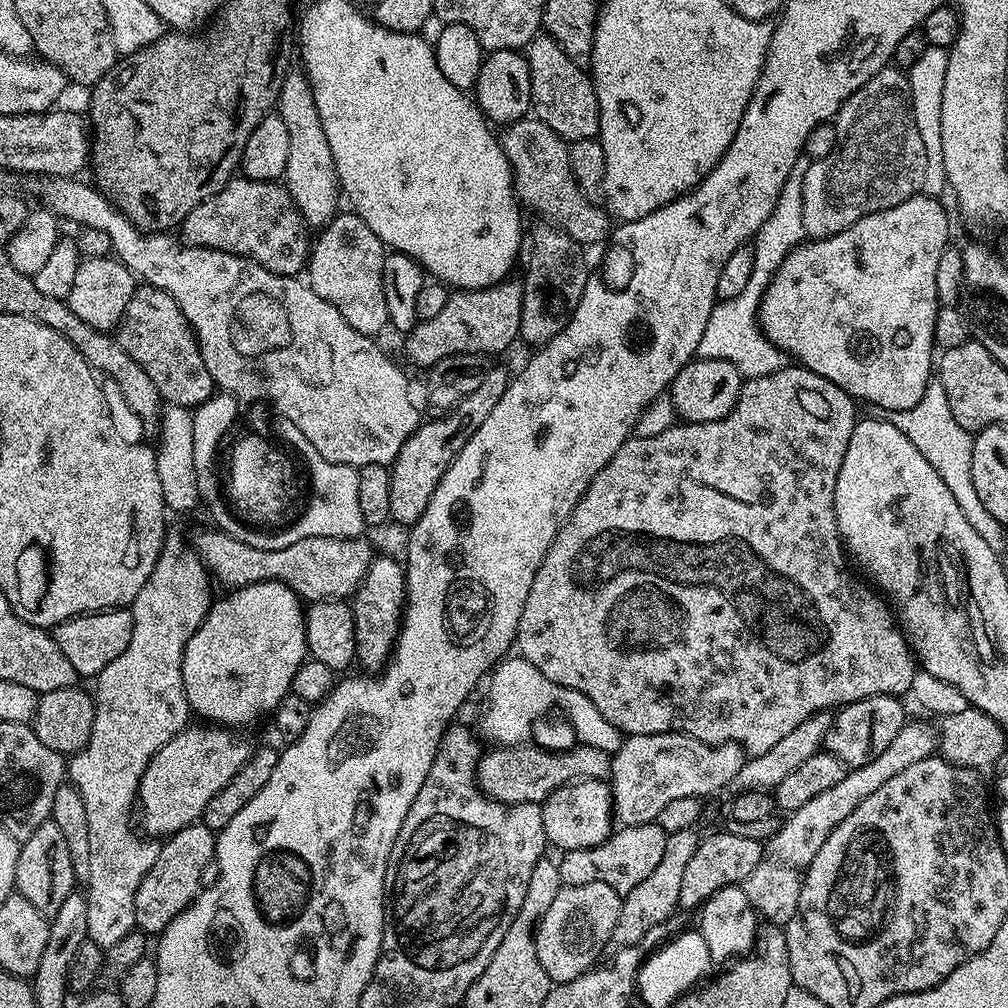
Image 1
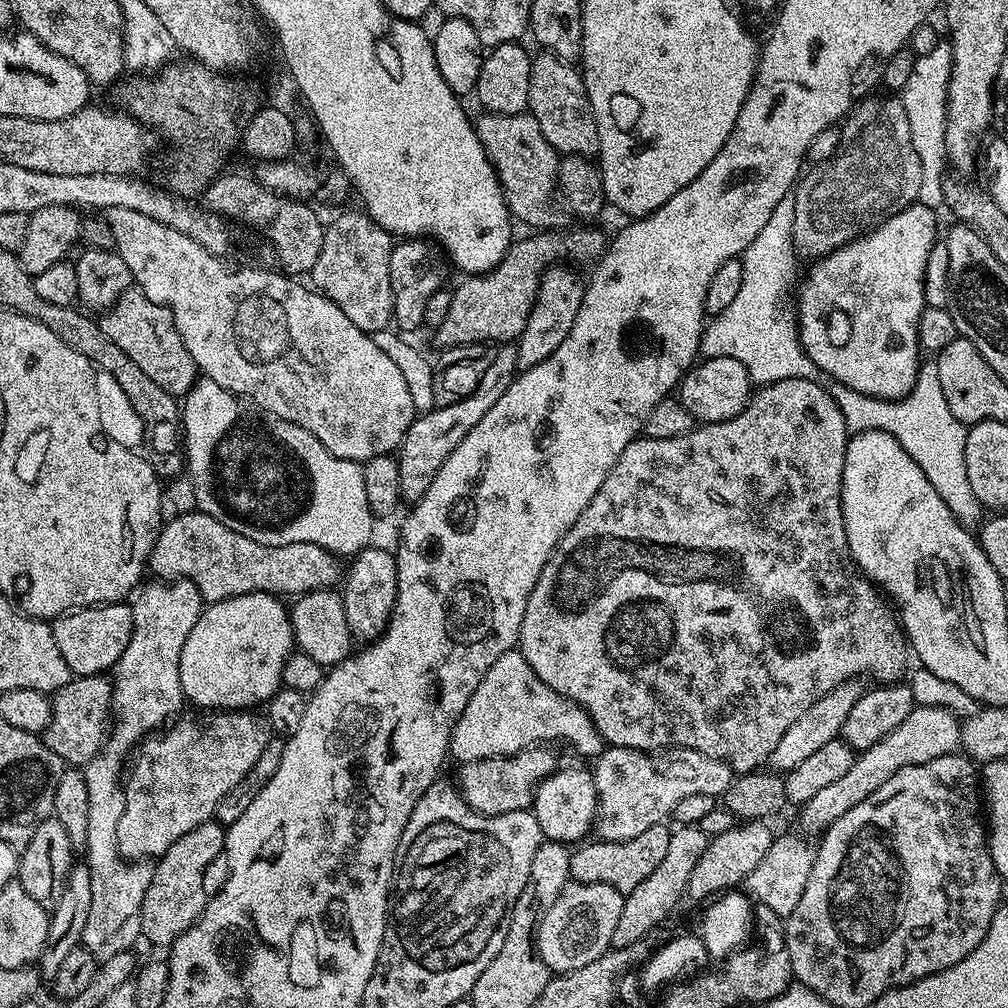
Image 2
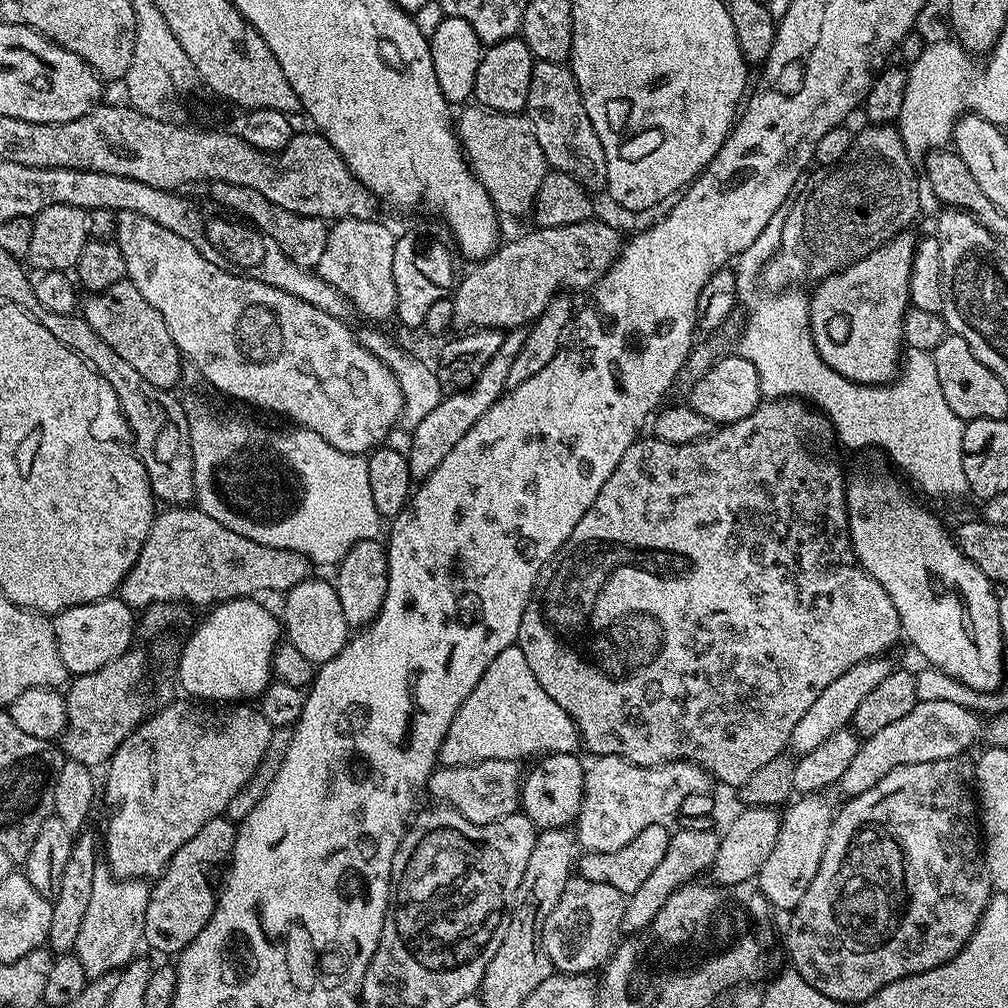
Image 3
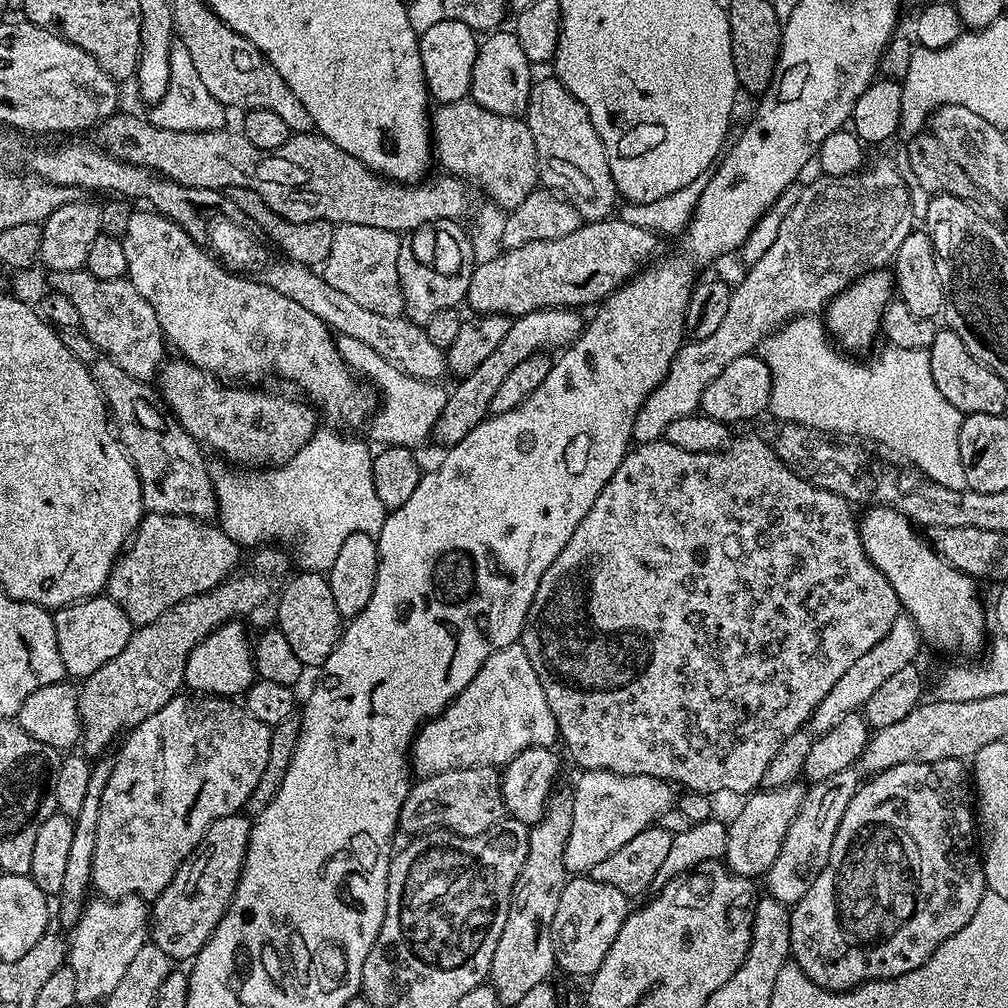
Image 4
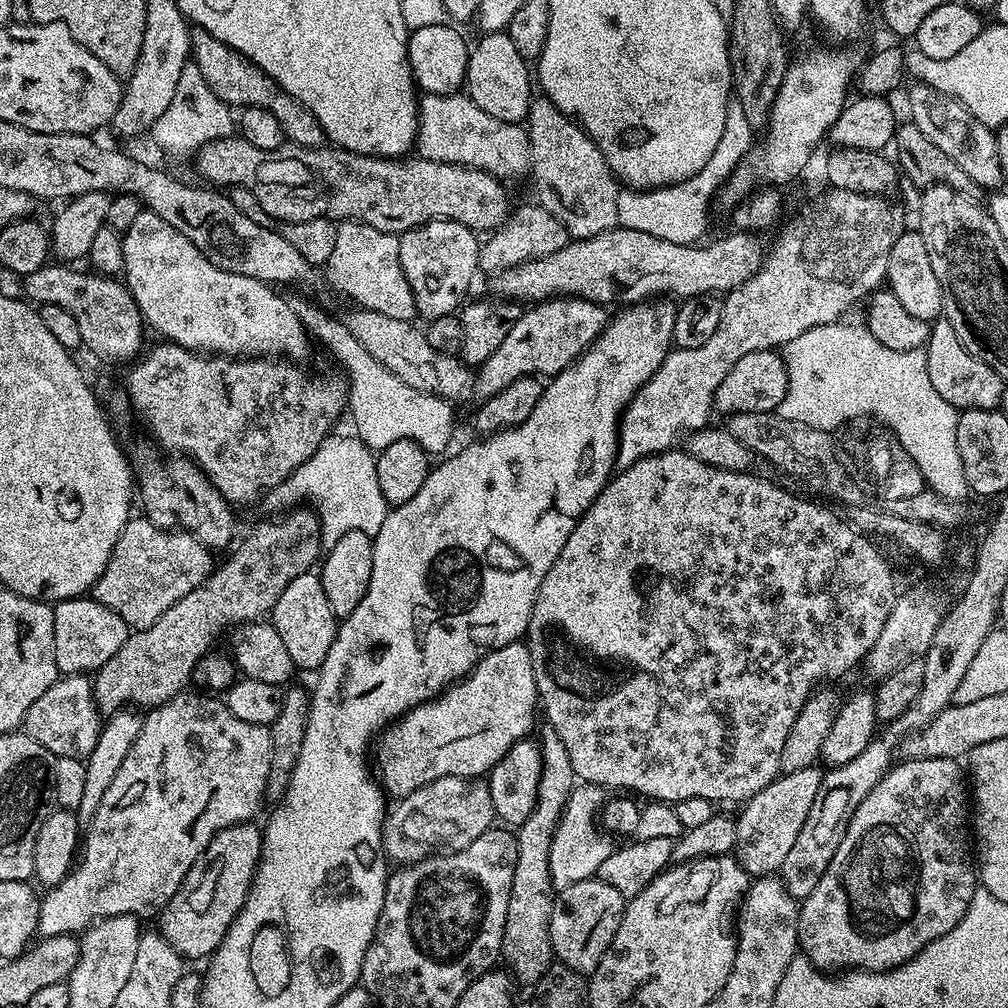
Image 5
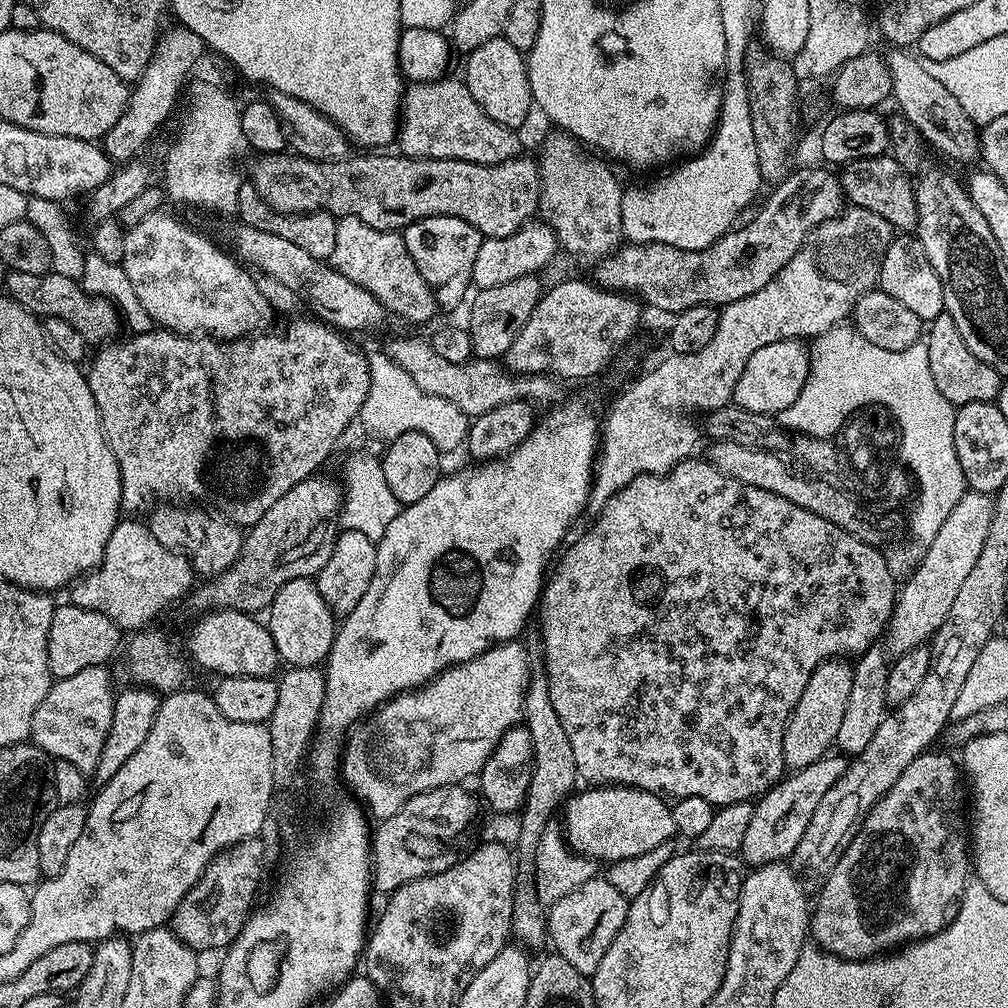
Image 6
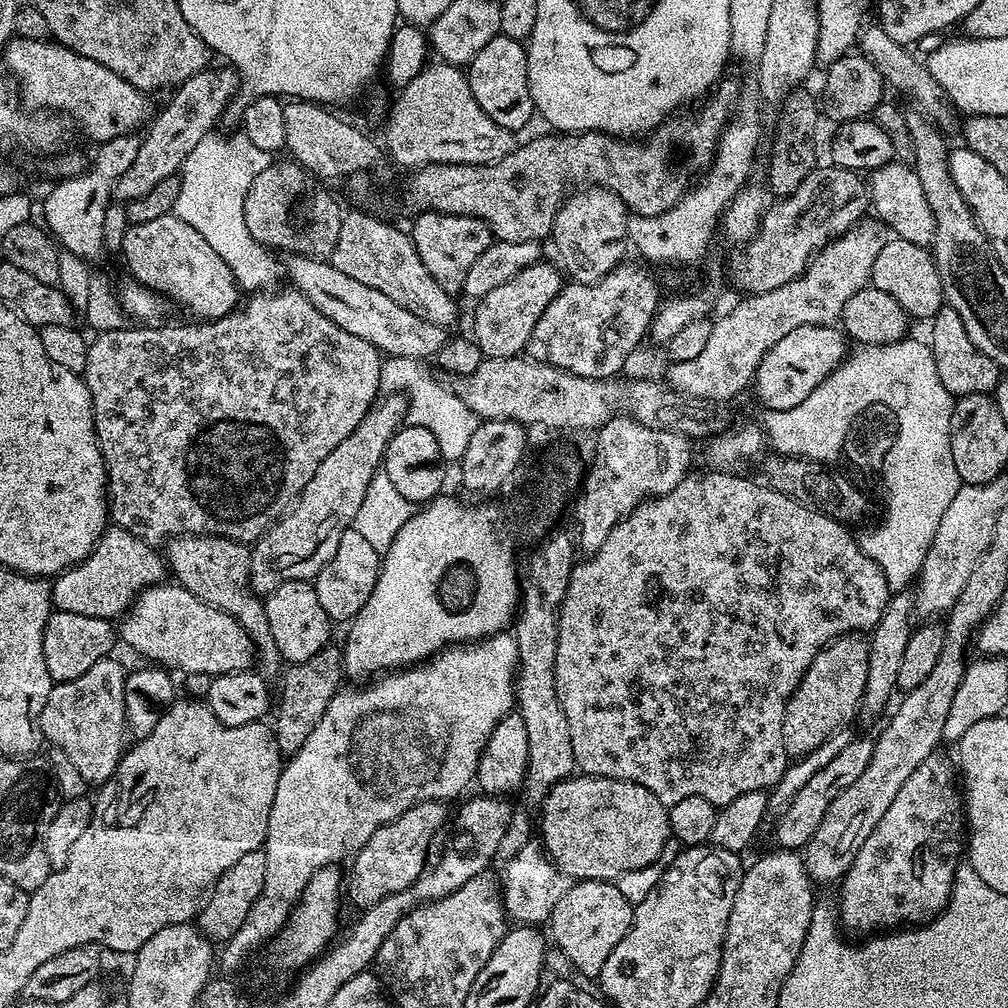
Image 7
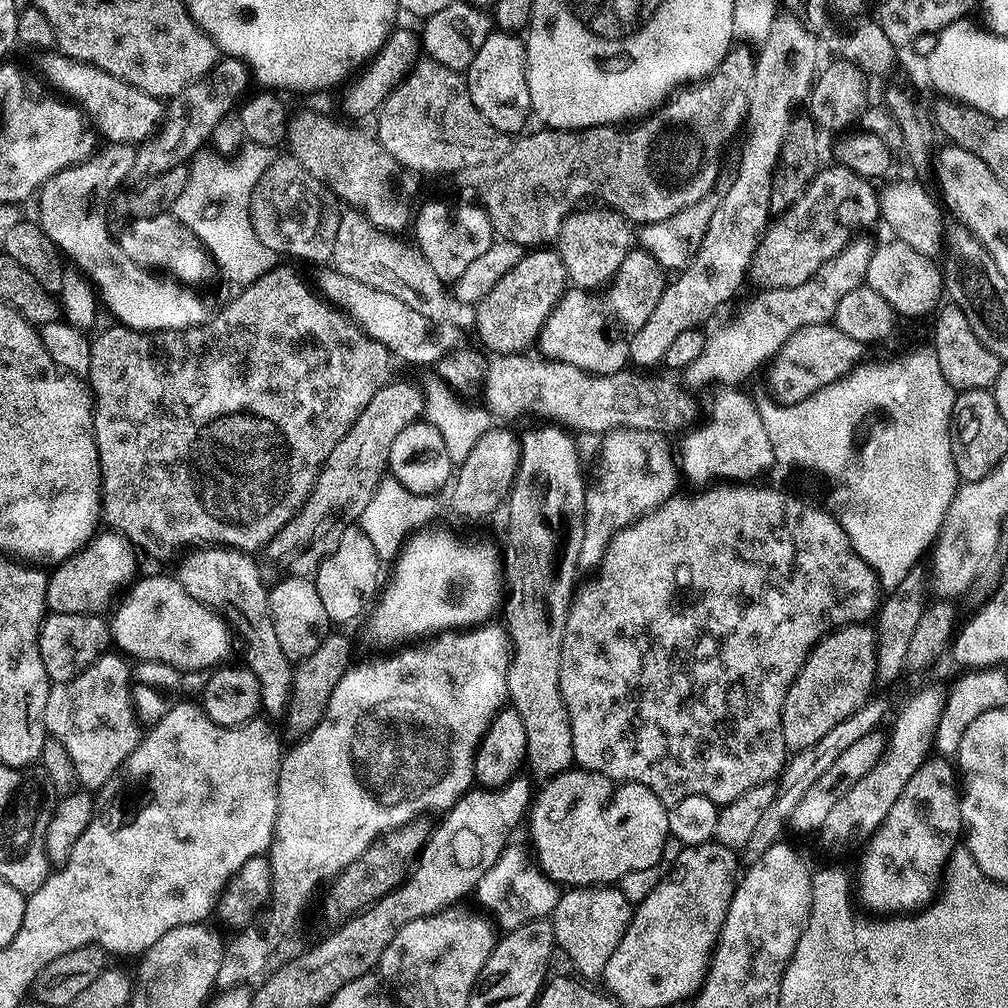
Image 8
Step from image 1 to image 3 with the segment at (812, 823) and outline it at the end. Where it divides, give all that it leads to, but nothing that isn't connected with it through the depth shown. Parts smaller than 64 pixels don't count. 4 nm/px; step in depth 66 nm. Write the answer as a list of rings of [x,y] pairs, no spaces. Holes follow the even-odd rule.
[[[917,700],[910,714],[902,714],[898,722],[890,722],[878,734],[867,737],[861,743],[858,755],[850,762],[846,774],[842,774],[838,785],[841,797],[851,798],[878,786],[890,770],[898,766],[910,766],[918,762],[934,762],[942,758],[954,758],[965,755],[968,747],[982,736],[982,720],[977,713],[955,702],[938,702],[937,700]]]

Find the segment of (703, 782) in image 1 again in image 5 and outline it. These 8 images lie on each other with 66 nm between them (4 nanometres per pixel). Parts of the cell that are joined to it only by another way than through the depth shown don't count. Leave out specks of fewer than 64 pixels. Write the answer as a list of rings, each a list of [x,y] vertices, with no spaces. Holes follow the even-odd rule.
[[[583,782],[577,783],[575,790],[570,794],[550,846],[553,889],[569,888],[574,882],[593,879],[598,866],[602,866],[602,862],[610,858],[614,847],[613,837],[605,834],[598,823],[598,813],[606,803],[604,794],[605,789],[600,785]]]

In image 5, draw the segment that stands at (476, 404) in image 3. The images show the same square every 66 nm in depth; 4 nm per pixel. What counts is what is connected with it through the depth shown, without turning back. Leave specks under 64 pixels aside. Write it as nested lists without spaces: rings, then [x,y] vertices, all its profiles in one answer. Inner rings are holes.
[[[577,296],[541,300],[529,308],[532,308],[529,312],[528,309],[521,311],[518,322],[514,322],[498,350],[475,369],[474,392],[480,395],[481,401],[489,400],[523,376],[551,378],[566,370],[599,338],[610,319],[609,313],[604,313],[607,312],[605,305],[579,300]]]

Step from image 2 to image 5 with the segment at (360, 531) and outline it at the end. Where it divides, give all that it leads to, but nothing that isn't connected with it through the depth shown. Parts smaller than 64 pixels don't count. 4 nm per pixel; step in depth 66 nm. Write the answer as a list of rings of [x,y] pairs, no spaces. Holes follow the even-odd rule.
[[[330,434],[318,446],[298,470],[290,473],[286,479],[263,497],[262,504],[276,514],[291,510],[307,502],[320,518],[320,543],[325,549],[332,548],[342,534],[350,530],[362,530],[366,535],[375,537],[386,522],[390,506],[382,498],[382,489],[378,486],[378,470],[373,449],[368,448],[359,436],[336,436]]]

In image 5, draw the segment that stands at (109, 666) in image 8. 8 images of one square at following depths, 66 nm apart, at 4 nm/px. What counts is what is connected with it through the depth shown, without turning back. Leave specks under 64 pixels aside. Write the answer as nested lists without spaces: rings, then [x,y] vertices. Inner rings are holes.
[[[84,674],[61,675],[50,686],[50,690],[46,690],[46,694],[42,694],[38,702],[34,702],[34,706],[26,710],[22,725],[23,731],[34,738],[34,742],[46,746],[52,756],[78,758],[83,761],[87,760],[90,750],[94,750],[101,727],[102,714],[96,708],[92,680]]]

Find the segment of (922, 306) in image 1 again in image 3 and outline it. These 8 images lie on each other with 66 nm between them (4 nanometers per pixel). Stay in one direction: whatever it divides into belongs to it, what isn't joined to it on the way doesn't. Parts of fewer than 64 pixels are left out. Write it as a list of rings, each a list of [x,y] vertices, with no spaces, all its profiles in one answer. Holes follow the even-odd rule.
[[[899,232],[882,247],[819,281],[816,293],[808,300],[810,330],[818,354],[828,366],[859,384],[887,384],[902,363],[900,348],[917,242],[910,233]]]

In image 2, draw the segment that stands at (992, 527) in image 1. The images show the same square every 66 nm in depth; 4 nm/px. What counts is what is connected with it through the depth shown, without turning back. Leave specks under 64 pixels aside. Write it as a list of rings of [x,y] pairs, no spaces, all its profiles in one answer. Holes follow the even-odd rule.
[[[924,362],[916,376],[910,394],[903,400],[879,400],[866,394],[858,394],[846,386],[836,384],[831,389],[832,397],[842,410],[849,433],[866,430],[882,430],[898,440],[902,450],[918,462],[918,466],[930,478],[935,488],[961,488],[967,490],[970,478],[966,478],[966,434],[968,428],[946,406],[946,397],[942,395],[942,382],[938,382],[938,366],[935,362]]]

